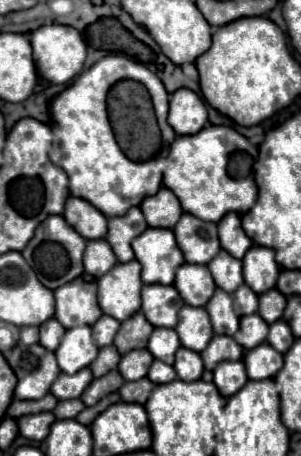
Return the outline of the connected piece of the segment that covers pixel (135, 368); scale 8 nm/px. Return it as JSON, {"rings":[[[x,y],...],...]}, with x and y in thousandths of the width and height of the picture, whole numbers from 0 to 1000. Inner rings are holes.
{"rings":[[[445,768],[405,781],[392,798],[392,816],[405,820],[412,833],[465,833],[485,825],[498,798],[505,798],[505,776],[492,768]]]}

